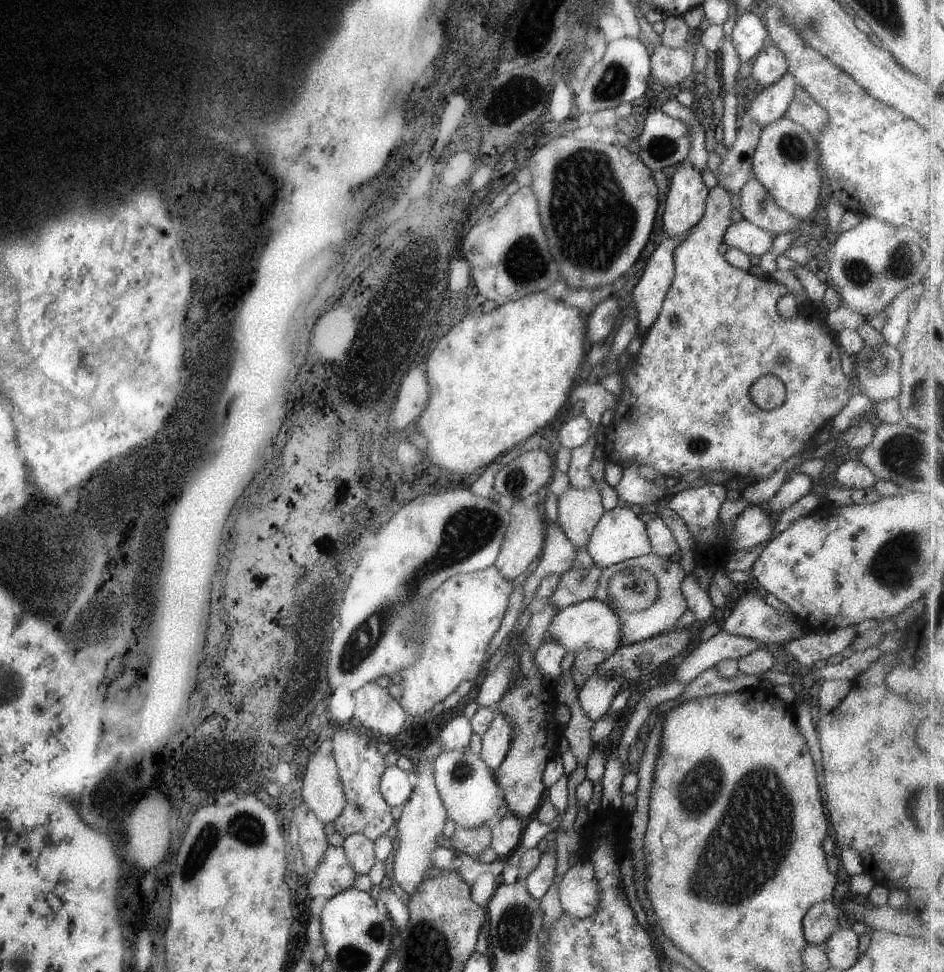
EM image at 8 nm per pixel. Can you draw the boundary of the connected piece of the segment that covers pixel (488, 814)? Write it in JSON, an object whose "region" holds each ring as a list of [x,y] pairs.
{"region":[[[469,748],[465,750],[441,751],[434,761],[433,776],[436,789],[446,810],[446,816],[457,827],[477,828],[489,824],[491,818],[502,811],[495,808],[495,798],[502,798],[503,790],[495,784],[491,769],[480,754]]]}

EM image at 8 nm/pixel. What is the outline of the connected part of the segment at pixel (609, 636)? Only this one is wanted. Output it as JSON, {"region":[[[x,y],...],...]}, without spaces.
{"region":[[[595,597],[558,610],[543,636],[545,638],[543,641],[555,641],[562,644],[566,652],[595,649],[611,655],[622,642],[617,612],[607,603],[597,600]]]}

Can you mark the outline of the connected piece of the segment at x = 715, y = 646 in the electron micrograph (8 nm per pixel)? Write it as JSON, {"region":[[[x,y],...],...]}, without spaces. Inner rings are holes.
{"region":[[[719,630],[708,640],[700,641],[677,666],[672,677],[684,684],[693,680],[700,672],[712,667],[720,660],[744,657],[756,648],[763,646],[753,639],[727,634]]]}

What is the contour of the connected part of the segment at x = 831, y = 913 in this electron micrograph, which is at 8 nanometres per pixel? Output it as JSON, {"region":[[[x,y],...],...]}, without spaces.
{"region":[[[831,899],[813,903],[802,918],[801,929],[806,942],[814,945],[824,943],[839,928],[837,916],[839,911]]]}

